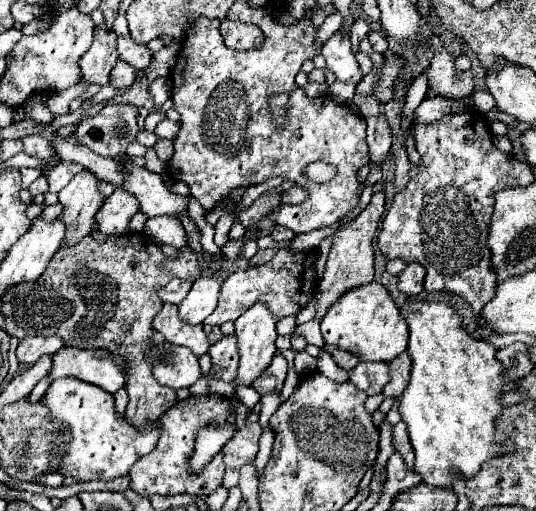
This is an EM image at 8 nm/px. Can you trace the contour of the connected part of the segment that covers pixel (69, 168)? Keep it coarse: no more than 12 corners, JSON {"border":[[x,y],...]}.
{"border":[[61,160],[49,172],[49,192],[59,192],[75,172],[85,170]]}

